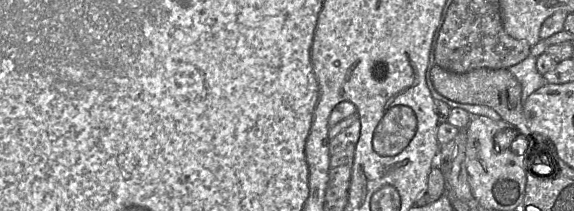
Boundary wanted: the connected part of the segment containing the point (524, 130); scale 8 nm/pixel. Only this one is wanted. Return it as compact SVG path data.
M435 64L431 69L431 80L436 91L449 100L482 105L495 110L502 120L517 129L517 138L543 136L531 131L527 126L521 99L521 85L508 69L479 68L466 73L454 73Z

